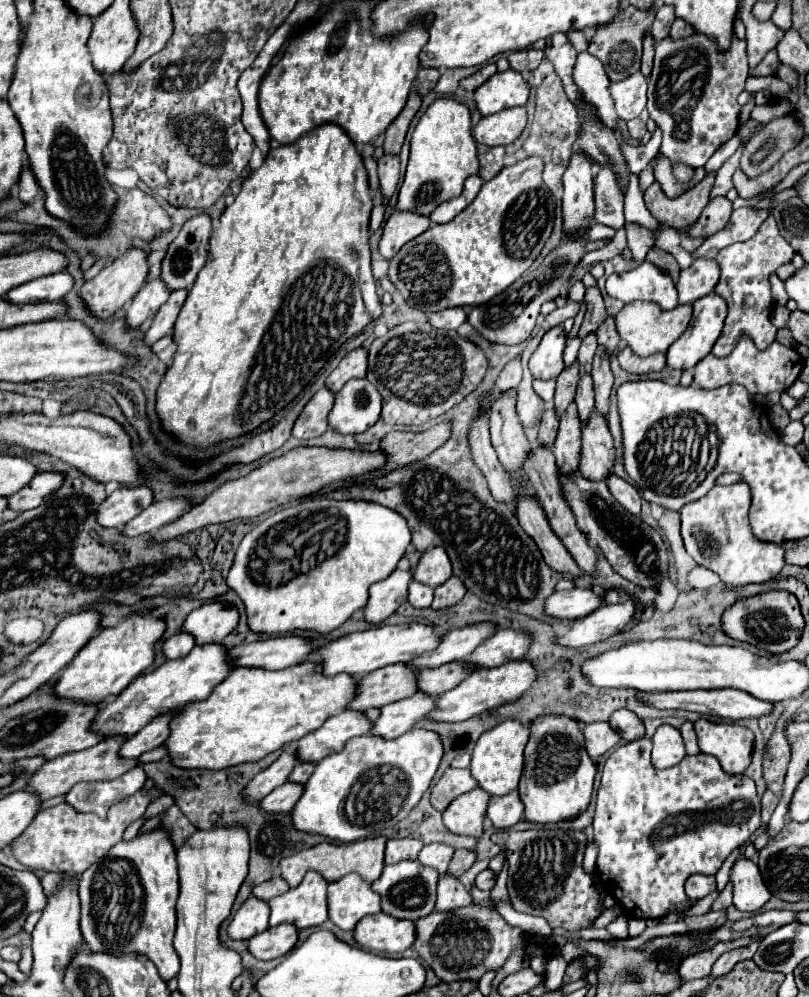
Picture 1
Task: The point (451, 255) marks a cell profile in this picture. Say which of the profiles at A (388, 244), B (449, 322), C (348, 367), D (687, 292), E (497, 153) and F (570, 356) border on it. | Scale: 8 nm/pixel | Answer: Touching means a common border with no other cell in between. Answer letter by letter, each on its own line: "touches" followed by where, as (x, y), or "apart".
A: touches (409, 241)
B: touches (448, 307)
C: apart
D: apart
E: touches (494, 175)
F: apart

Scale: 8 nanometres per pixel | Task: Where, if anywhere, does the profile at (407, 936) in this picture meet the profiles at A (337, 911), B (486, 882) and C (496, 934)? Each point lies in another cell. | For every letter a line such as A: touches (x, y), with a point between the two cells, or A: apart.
A: touches (364, 917)
B: apart
C: touches (415, 933)

